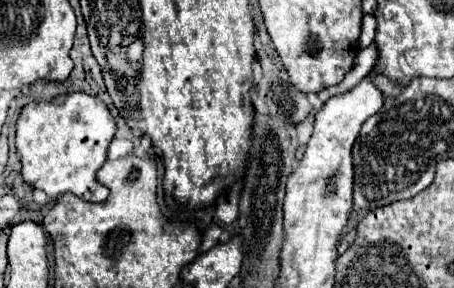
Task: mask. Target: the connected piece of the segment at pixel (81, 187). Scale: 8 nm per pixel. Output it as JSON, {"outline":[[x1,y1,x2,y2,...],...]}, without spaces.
{"outline":[[72,92,64,104,40,102,24,106,16,122,16,150,22,162,22,178,32,190,42,190,50,200,70,192,86,202,104,202,108,188,96,182,98,168,106,162,106,150,116,124,98,96]]}

